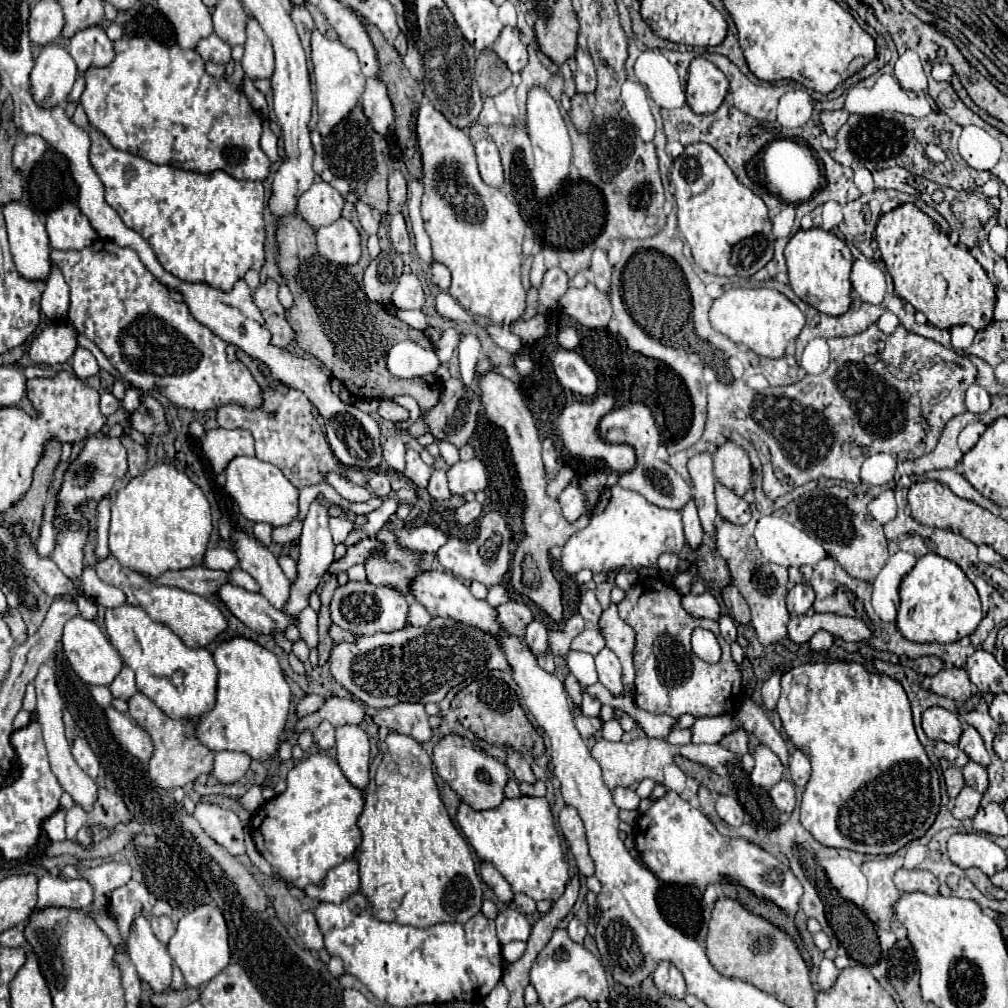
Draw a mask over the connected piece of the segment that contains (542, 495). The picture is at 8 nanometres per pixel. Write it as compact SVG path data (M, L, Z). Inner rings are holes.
M488 370L486 374L476 374L478 378L478 384L480 384L480 398L482 398L482 404L484 404L484 410L486 410L486 416L498 424L506 438L508 438L508 444L510 444L510 450L512 450L512 460L516 464L516 470L518 470L518 476L520 476L520 484L522 484L522 490L524 490L524 496L526 496L526 510L524 510L524 532L526 532L526 538L520 542L518 550L514 552L514 558L512 558L512 572L510 572L510 588L528 596L532 602L536 602L552 620L556 622L562 622L562 602L560 602L560 586L550 570L550 558L548 558L548 550L552 546L564 546L568 542L568 538L576 532L580 532L582 528L588 526L588 520L590 520L590 510L592 506L595 506L600 496L600 490L606 486L606 472L592 472L590 476L586 477L585 482L580 485L581 489L586 495L586 504L588 504L588 512L580 516L580 520L576 522L568 522L564 520L562 512L560 512L560 506L554 498L546 496L546 474L544 474L544 464L542 464L542 458L540 458L540 452L542 452L542 442L538 438L538 428L534 426L534 420L532 420L532 414L530 410L526 408L524 404L524 398L522 398L522 392L520 392L520 386L514 384L512 380L504 378L502 374L498 374L496 370ZM530 556L532 562L536 564L538 568L538 574L540 574L540 584L538 586L526 586L522 582L522 564L524 564L524 558Z

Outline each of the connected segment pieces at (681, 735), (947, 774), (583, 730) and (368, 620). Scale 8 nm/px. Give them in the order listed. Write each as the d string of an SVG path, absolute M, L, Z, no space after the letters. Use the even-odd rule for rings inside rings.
M672 730L664 740L668 740L668 744L688 744L690 736L690 730Z
M940 760L940 766L942 766L942 774L944 774L944 780L946 780L946 790L948 790L948 796L954 798L962 786L964 786L964 778L962 778L962 770L948 764L946 760Z
M574 708L572 710L574 712L574 720L576 720L576 728L580 730L580 734L582 734L582 738L590 738L590 736L594 736L600 728L602 728L602 718L600 716L596 716L596 718L588 718L588 716L584 716L578 708Z
M348 582L338 586L330 604L332 622L344 630L350 630L356 636L376 634L376 632L394 632L406 626L408 616L408 598L394 588L376 586L370 582Z

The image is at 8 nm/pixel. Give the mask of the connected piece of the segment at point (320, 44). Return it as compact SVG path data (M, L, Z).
M318 30L312 32L312 66L314 66L314 80L316 80L316 106L320 114L318 132L326 136L360 102L366 76L360 70L356 52L352 52L338 40L328 40Z

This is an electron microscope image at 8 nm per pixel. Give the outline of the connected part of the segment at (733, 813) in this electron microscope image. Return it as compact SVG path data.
M728 794L718 796L718 800L716 800L716 812L730 826L740 826L742 824L744 808L740 806L740 802L736 798L732 798Z

